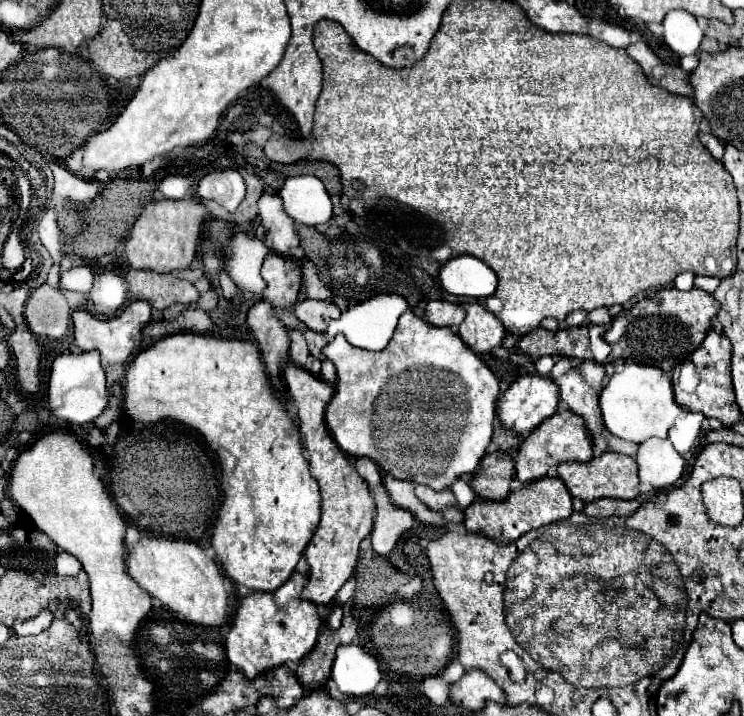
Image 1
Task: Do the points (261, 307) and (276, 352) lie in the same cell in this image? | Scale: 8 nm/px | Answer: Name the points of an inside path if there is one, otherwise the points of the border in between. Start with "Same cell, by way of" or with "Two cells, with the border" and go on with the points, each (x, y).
Same cell, by way of (275, 330)

